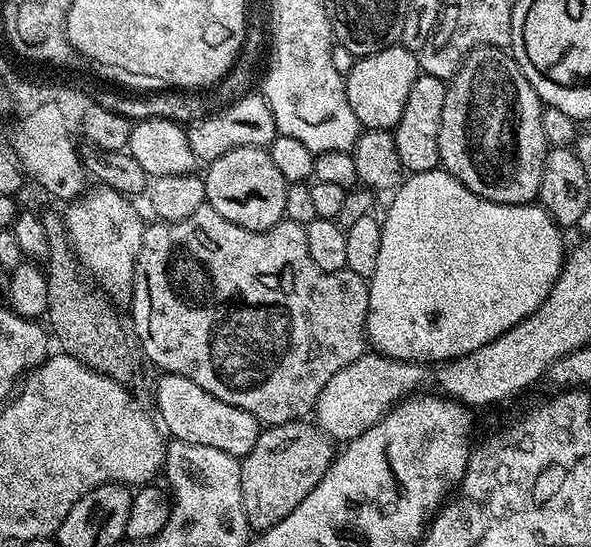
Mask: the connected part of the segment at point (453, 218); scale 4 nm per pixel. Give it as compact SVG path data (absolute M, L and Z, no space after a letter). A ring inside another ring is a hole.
M442 168L430 170L429 172L421 172L418 176L408 177L406 181L394 191L394 194L395 199L392 200L391 207L387 210L387 215L382 215L381 218L381 225L383 227L383 231L381 232L381 253L377 255L377 268L372 272L367 287L367 291L369 292L369 312L367 313L367 333L365 338L369 343L370 349L374 351L374 353L384 354L386 358L396 358L402 362L417 362L420 364L432 364L431 362L435 362L434 364L442 364L451 361L453 358L460 358L469 352L473 352L477 348L481 348L485 344L489 344L493 340L497 340L497 336L501 336L506 330L513 328L521 320L525 320L544 300L547 299L549 292L553 288L553 284L559 279L559 274L563 270L565 261L565 249L563 250L564 231L553 221L553 219L551 219L550 214L543 209L542 205L528 204L522 206L521 204L497 204L496 202L485 200L476 194L468 194L465 184L461 184L452 176L452 174L448 174L447 171Z

